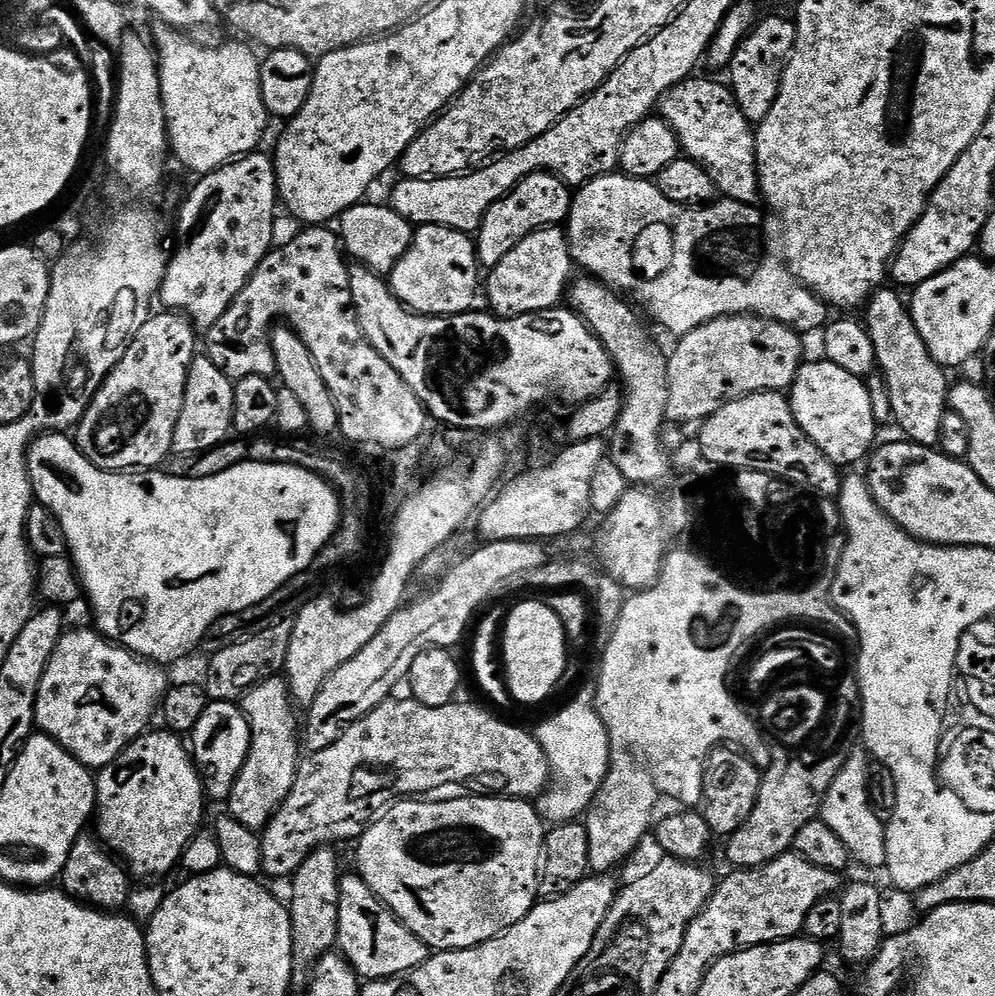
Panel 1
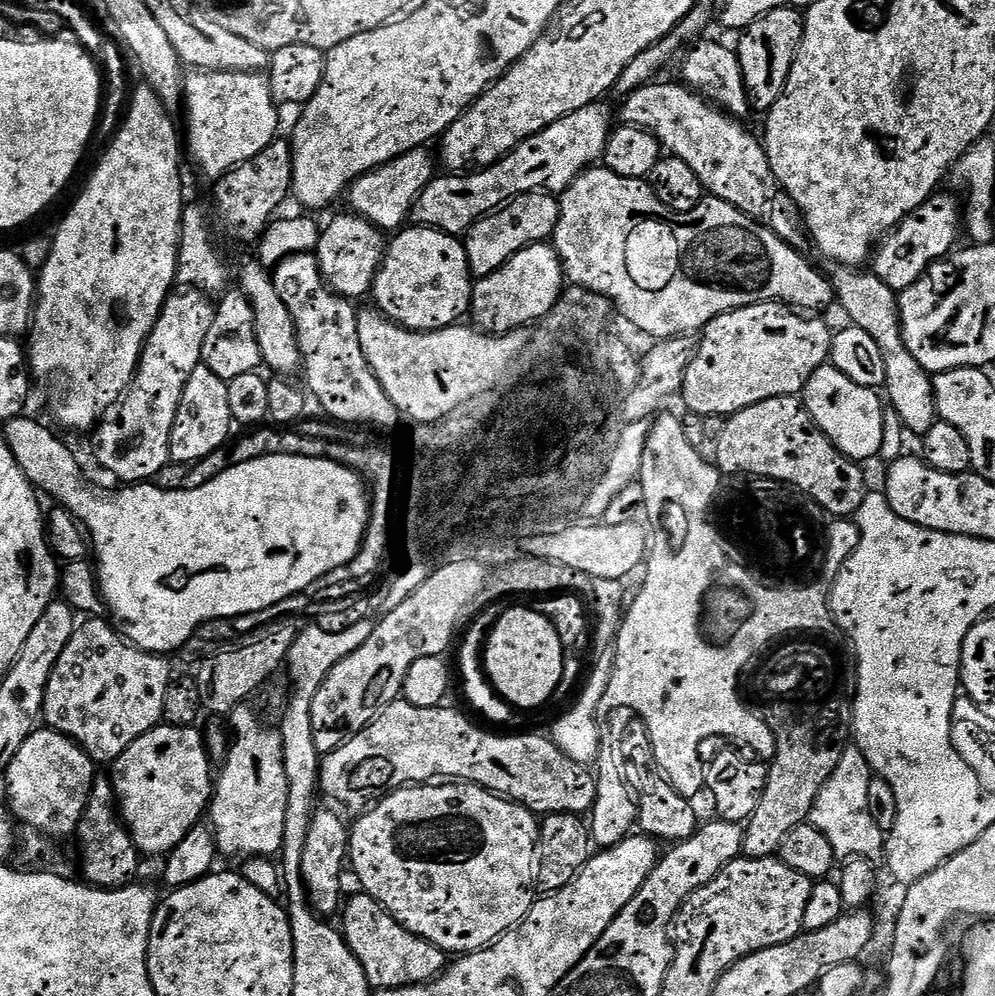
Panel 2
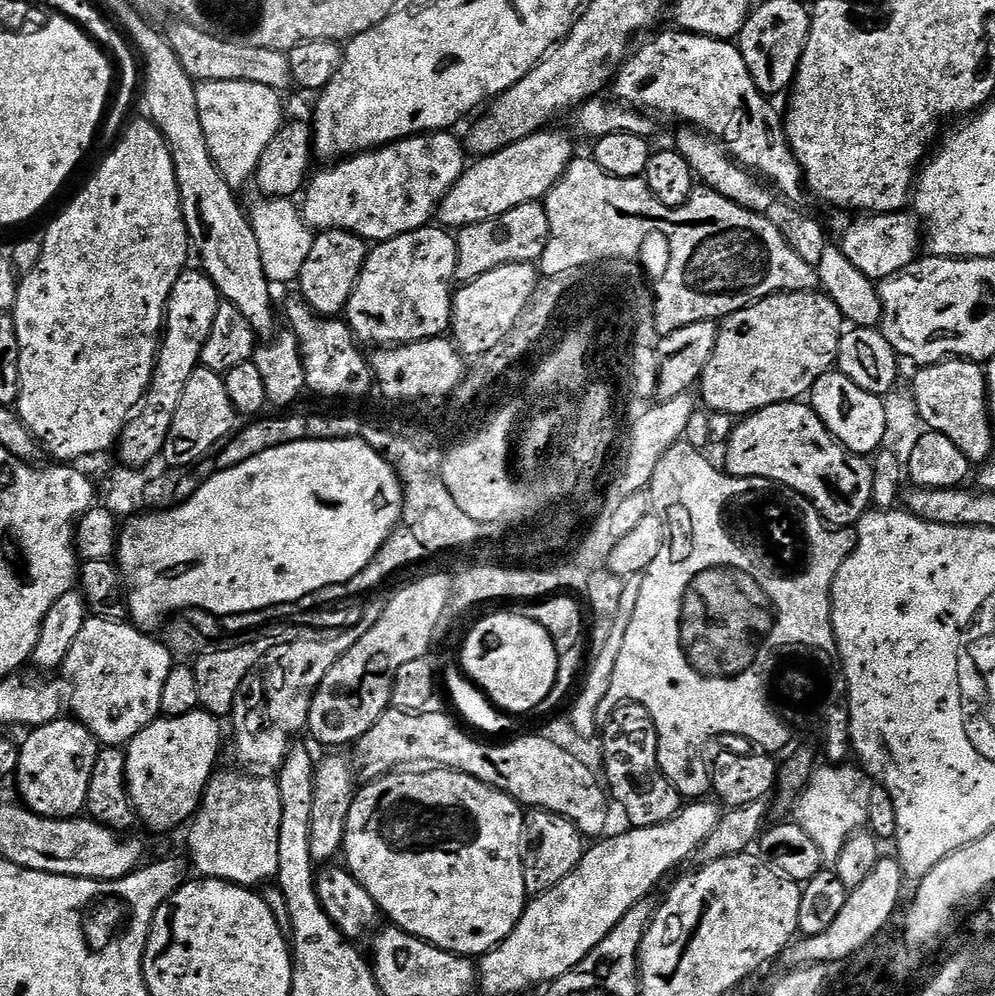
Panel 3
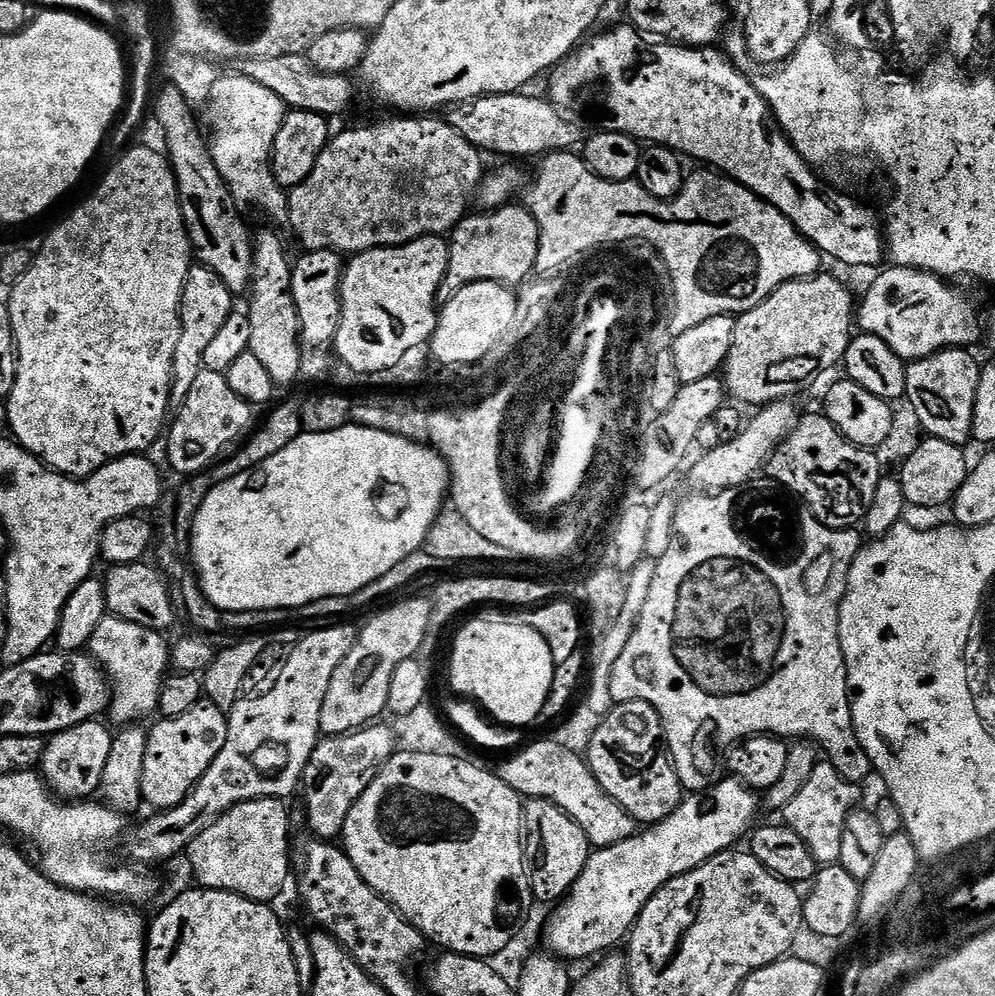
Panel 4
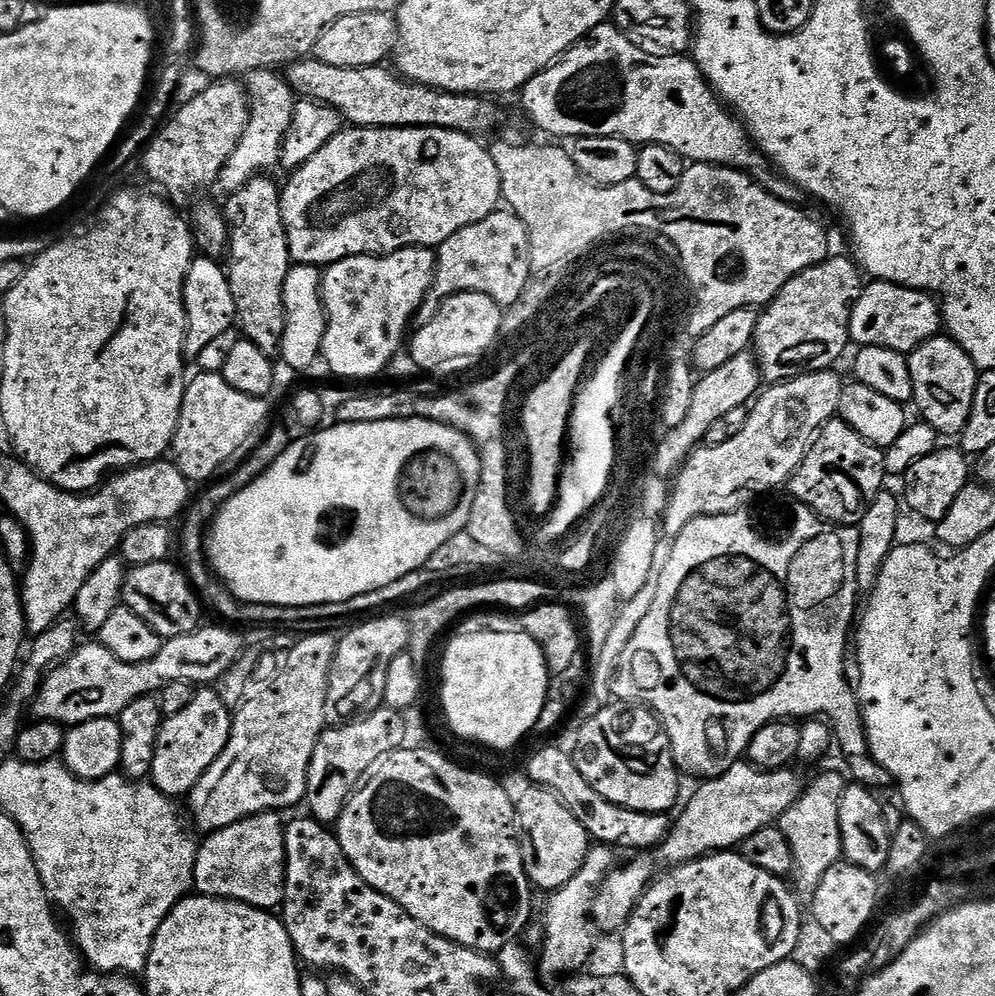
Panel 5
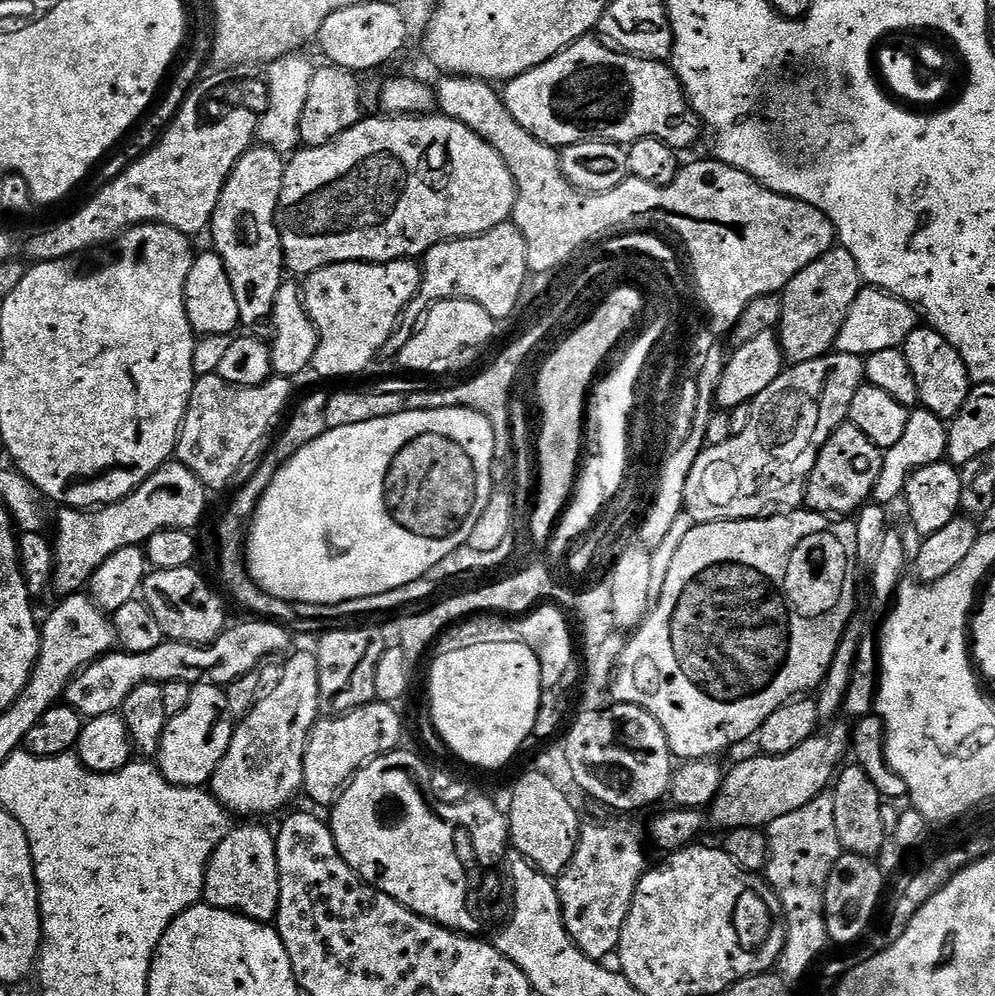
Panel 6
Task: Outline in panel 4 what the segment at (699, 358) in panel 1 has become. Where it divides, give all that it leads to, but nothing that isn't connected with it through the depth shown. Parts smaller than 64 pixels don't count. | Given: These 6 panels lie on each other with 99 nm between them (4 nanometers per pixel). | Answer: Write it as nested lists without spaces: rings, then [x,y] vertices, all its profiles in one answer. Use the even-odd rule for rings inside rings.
[[[824,275],[786,282],[761,304],[735,317],[733,345],[722,367],[724,386],[733,401],[741,405],[763,406],[775,400],[796,398],[803,388],[810,387],[823,372],[830,371],[835,364],[837,367],[843,361],[854,335],[854,300],[852,304],[851,290],[838,277]]]

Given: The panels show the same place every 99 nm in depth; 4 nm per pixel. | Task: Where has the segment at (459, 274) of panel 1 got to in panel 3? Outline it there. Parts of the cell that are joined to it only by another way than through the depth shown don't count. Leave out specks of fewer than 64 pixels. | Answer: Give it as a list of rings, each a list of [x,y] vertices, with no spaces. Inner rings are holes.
[[[440,226],[379,241],[369,251],[346,309],[352,335],[364,346],[413,344],[443,337],[452,323],[457,262],[456,237]]]

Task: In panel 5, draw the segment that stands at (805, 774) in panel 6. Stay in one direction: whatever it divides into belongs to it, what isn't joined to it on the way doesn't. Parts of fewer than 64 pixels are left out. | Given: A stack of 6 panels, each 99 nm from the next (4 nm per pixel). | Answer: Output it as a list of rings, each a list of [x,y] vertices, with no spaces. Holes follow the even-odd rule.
[[[738,762],[726,774],[713,776],[705,779],[704,784],[688,800],[688,805],[684,808],[684,813],[669,827],[668,836],[658,846],[658,853],[665,860],[665,865],[675,866],[678,864],[688,864],[692,860],[698,860],[701,856],[706,856],[714,852],[735,849],[754,830],[762,830],[769,826],[775,825],[790,806],[800,797],[802,783],[800,776],[792,772],[791,767],[779,768],[773,772],[761,772],[759,768],[752,767],[747,762]]]

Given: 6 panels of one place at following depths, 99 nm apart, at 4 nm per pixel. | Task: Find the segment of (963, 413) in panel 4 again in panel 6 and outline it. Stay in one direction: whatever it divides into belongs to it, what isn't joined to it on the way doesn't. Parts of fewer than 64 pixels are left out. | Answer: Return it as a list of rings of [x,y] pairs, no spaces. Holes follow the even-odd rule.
[[[918,326],[910,334],[910,338],[906,338],[902,351],[910,362],[910,370],[914,370],[914,382],[918,382],[922,407],[938,414],[938,418],[945,422],[955,420],[966,402],[968,391],[973,386],[958,350],[954,350],[954,346],[950,346],[946,337],[935,328]]]

